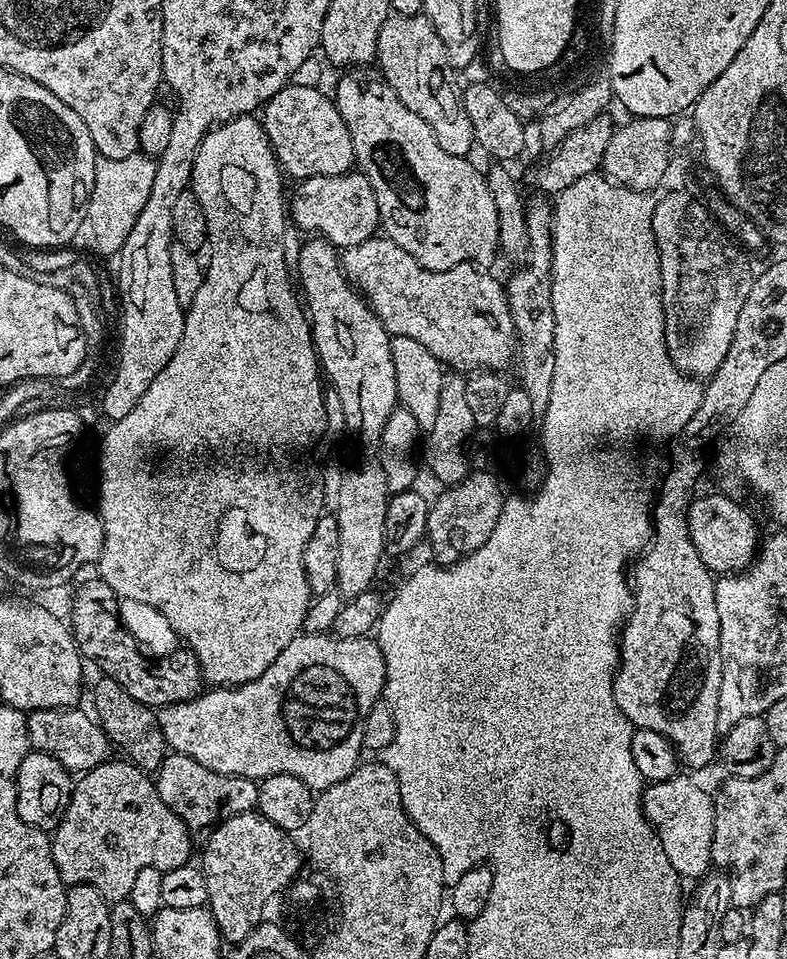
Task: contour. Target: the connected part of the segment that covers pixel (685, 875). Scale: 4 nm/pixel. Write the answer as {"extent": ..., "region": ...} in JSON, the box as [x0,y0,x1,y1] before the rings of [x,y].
{"extent":[644,774,717,881],"region":[[[677,774],[668,780],[649,783],[644,790],[644,814],[660,838],[660,851],[667,867],[685,881],[699,881],[709,875],[712,843],[716,830],[717,801],[700,784]]]}

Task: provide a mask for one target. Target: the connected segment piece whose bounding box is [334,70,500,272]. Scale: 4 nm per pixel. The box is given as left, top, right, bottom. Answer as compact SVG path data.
M348 70L336 84L334 99L346 130L350 130L350 142L354 142L354 154L359 171L374 186L374 198L378 198L378 214L383 235L392 240L406 254L410 254L426 270L441 272L459 264L484 262L500 252L498 242L498 210L494 198L490 198L490 186L485 173L471 164L471 159L446 154L434 138L434 130L414 114L394 94L394 90L375 71Z

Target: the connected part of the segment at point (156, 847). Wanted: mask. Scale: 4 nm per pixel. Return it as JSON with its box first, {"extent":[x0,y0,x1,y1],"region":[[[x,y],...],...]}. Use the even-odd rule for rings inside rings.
{"extent":[50,759,193,902],"region":[[[119,759],[105,760],[103,764],[83,773],[73,783],[70,806],[62,822],[50,836],[54,866],[58,866],[58,874],[65,885],[94,886],[94,890],[98,890],[98,894],[102,894],[109,902],[127,900],[130,890],[134,887],[134,878],[138,878],[141,870],[156,868],[159,872],[165,873],[193,859],[193,833],[188,831],[182,818],[174,814],[172,807],[162,802],[153,777],[127,759]]]}

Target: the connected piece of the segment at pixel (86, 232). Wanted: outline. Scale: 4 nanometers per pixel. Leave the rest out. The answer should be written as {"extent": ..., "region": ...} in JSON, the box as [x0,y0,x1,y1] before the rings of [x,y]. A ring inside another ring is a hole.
{"extent":[71,152,155,256],"region":[[[137,152],[130,159],[97,157],[94,186],[84,218],[74,232],[71,247],[102,256],[117,255],[130,230],[134,228],[134,222],[137,221],[142,208],[146,206],[147,199],[150,198],[155,173],[155,161],[141,152]]]}

